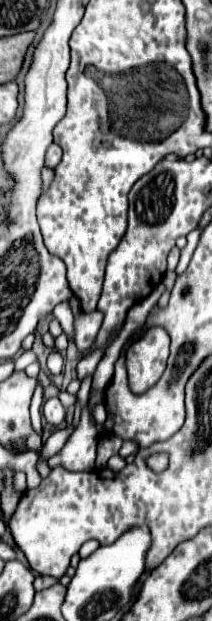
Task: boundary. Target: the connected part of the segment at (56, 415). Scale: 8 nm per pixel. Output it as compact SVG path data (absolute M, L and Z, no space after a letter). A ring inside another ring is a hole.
M49 398L49 400L43 404L43 416L45 416L45 420L47 420L51 426L59 426L59 424L65 422L67 410L65 410L63 404L59 402L59 398Z

